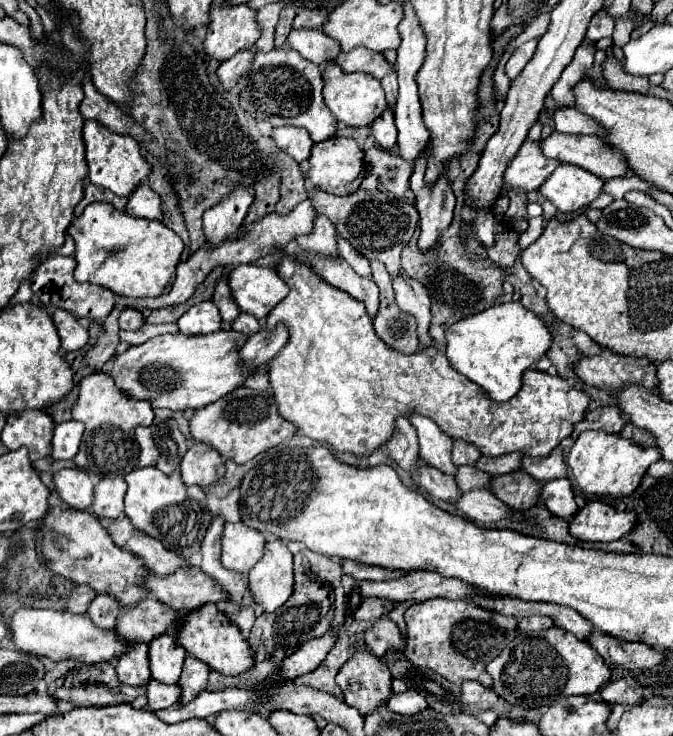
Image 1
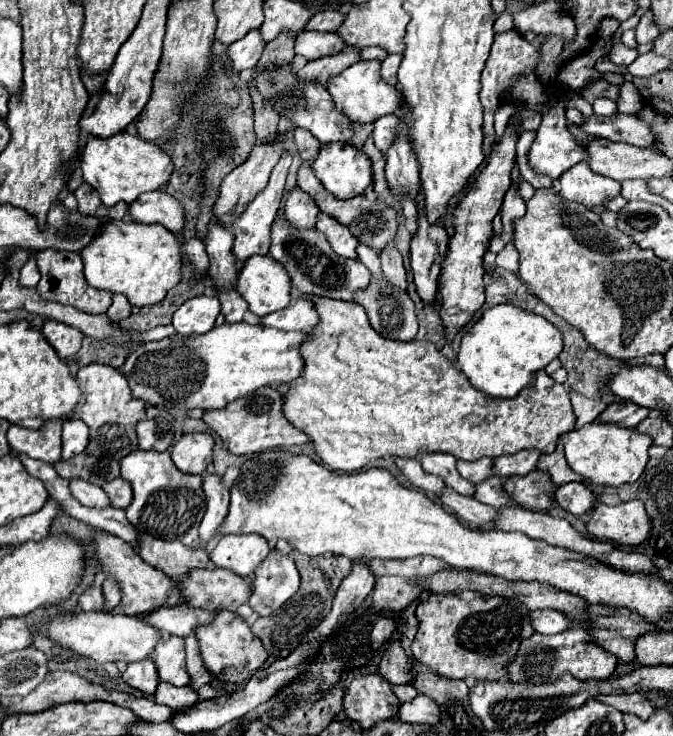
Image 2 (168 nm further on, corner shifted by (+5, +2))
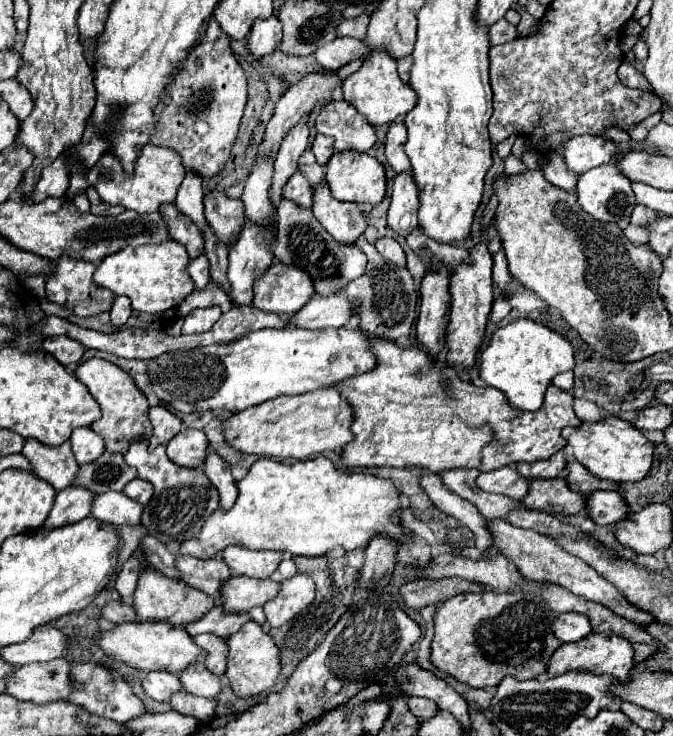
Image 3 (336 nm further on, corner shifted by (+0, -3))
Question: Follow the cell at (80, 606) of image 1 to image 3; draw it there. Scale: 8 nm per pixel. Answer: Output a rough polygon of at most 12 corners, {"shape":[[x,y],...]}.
{"shape":[[111,601],[103,607],[103,619],[111,623],[137,621],[131,605]]}

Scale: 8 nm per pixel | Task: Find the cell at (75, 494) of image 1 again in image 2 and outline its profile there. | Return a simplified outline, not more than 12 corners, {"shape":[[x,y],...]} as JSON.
{"shape":[[80,478],[70,490],[82,506],[108,508],[108,494]]}

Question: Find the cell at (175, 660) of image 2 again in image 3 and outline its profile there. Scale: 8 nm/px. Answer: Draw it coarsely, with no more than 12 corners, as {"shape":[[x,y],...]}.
{"shape":[[201,661],[179,673],[185,691],[215,699],[223,687]]}

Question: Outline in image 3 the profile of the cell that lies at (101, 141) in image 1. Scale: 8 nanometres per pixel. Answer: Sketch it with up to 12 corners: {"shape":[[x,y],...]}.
{"shape":[[147,143],[133,175],[107,151],[87,173],[103,203],[153,213],[173,203],[185,169]]}

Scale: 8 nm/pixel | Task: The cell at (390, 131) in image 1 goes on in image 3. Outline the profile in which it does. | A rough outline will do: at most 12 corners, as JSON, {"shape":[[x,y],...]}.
{"shape":[[393,121],[385,137],[385,157],[395,173],[411,167],[405,153],[405,125]]}

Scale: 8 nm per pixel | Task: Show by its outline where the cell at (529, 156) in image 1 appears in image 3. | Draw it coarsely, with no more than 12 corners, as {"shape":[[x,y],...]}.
{"shape":[[601,135],[571,137],[567,169],[581,175],[617,159],[617,145]]}

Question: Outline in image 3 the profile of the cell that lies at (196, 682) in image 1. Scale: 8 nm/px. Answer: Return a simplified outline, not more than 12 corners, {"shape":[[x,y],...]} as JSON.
{"shape":[[193,639],[203,649],[203,665],[213,675],[225,673],[225,639]]}

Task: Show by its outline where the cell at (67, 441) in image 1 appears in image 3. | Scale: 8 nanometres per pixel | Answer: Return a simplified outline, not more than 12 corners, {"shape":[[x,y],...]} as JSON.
{"shape":[[89,427],[71,433],[71,449],[79,465],[105,451],[103,439]]}

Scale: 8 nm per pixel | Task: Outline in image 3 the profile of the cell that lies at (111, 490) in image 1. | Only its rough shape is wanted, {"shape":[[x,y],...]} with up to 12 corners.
{"shape":[[133,479],[123,493],[129,499],[147,505],[153,487],[143,479]]}

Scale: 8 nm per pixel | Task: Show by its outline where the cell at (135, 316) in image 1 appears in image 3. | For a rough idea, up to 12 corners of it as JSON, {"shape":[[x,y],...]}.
{"shape":[[115,297],[111,323],[121,327],[131,317],[131,301]]}

